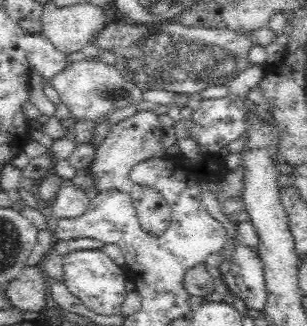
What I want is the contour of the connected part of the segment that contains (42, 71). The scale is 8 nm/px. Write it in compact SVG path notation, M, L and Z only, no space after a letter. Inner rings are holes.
M43 32L30 33L25 48L30 68L37 71L47 82L68 64L66 56L53 47Z

